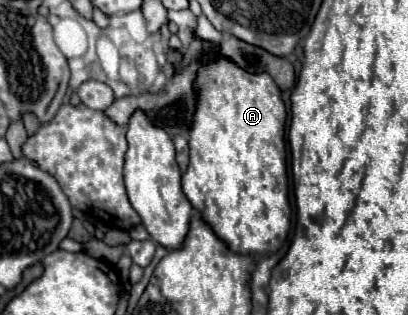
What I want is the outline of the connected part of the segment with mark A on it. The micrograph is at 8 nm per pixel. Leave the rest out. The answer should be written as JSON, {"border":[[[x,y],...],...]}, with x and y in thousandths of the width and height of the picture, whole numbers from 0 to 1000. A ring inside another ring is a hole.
{"border":[[[512,187],[483,225],[483,352],[463,410],[463,530],[449,556],[449,613],[498,676],[507,714],[581,803],[669,803],[708,740],[708,632],[699,537],[703,352],[664,238],[605,232],[561,187]]]}

